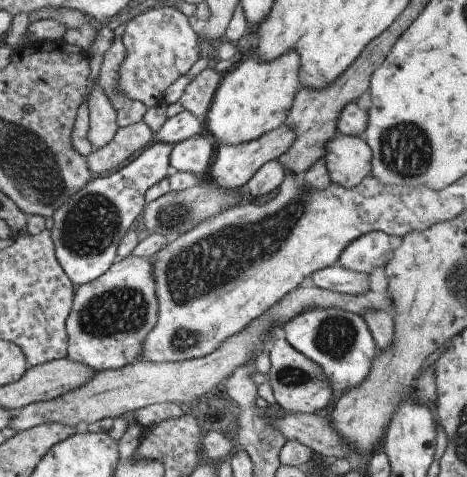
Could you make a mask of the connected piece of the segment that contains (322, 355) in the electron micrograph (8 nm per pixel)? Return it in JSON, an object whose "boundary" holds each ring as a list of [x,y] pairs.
{"boundary":[[[306,308],[285,321],[284,339],[302,355],[317,363],[333,391],[333,400],[365,379],[378,348],[360,315],[342,308]]]}

